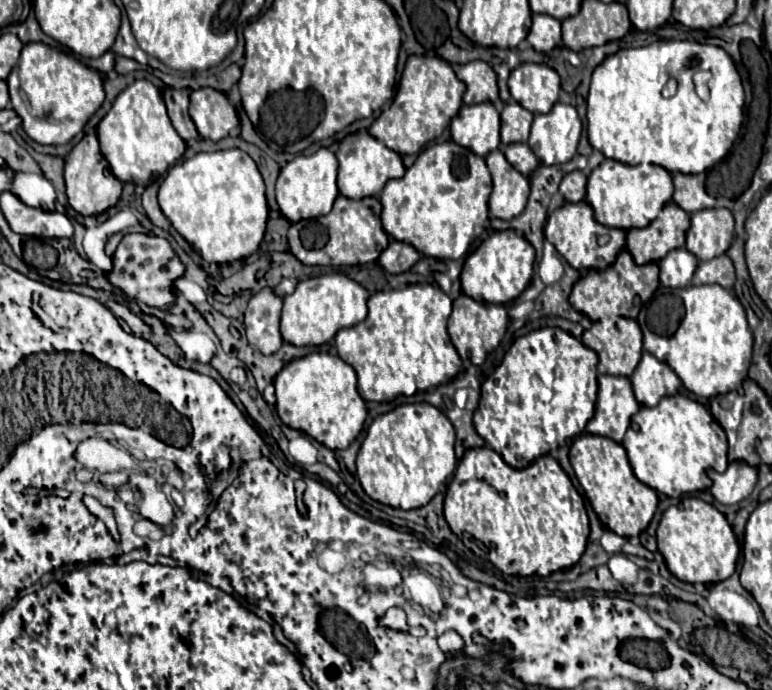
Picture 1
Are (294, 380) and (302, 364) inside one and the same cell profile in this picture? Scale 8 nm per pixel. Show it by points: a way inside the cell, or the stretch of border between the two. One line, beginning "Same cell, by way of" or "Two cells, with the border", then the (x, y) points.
Same cell, by way of (303, 373)

